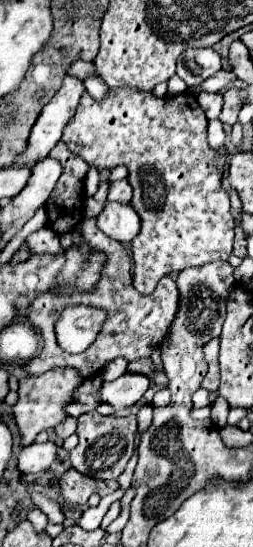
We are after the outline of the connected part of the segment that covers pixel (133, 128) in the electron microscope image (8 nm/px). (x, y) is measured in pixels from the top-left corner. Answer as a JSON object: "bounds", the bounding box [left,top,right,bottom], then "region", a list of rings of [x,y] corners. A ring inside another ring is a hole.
{"bounds":[61,87,235,295],"region":[[[117,87],[101,101],[95,101],[89,93],[83,93],[77,113],[63,129],[61,141],[71,153],[79,155],[99,171],[117,165],[129,169],[127,181],[133,187],[133,209],[141,217],[141,233],[135,237],[135,243],[131,243],[135,261],[133,285],[137,291],[147,295],[155,289],[161,277],[171,275],[173,271],[179,273],[185,267],[203,265],[211,259],[225,261],[231,255],[235,219],[231,215],[229,193],[221,187],[227,149],[211,149],[207,145],[207,117],[203,115],[195,95],[181,93],[155,97],[151,91]]]}

